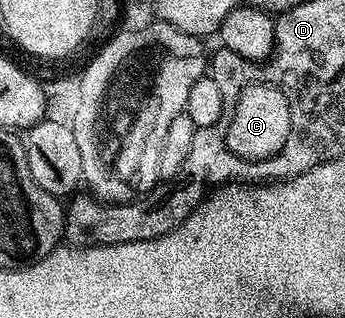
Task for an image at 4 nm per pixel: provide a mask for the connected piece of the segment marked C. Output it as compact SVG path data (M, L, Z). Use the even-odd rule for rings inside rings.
M264 82L252 83L241 89L232 111L230 124L224 133L224 145L238 158L258 161L273 157L283 148L290 132L290 108L279 87Z

